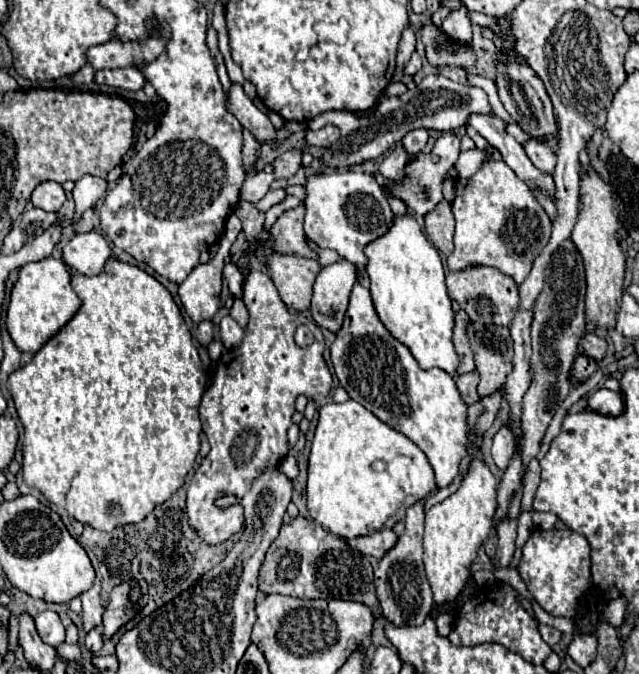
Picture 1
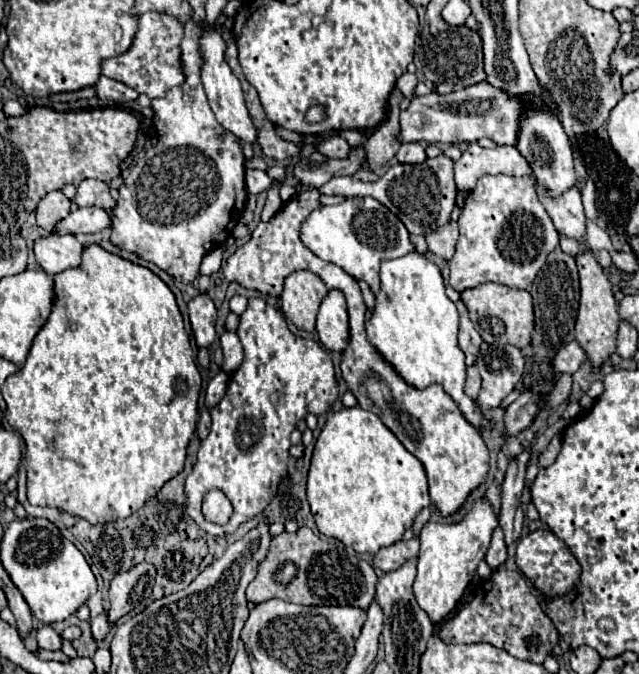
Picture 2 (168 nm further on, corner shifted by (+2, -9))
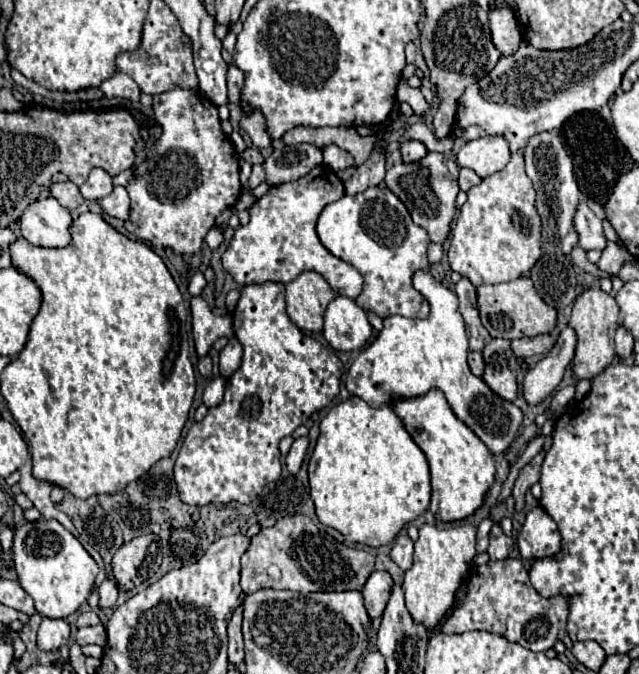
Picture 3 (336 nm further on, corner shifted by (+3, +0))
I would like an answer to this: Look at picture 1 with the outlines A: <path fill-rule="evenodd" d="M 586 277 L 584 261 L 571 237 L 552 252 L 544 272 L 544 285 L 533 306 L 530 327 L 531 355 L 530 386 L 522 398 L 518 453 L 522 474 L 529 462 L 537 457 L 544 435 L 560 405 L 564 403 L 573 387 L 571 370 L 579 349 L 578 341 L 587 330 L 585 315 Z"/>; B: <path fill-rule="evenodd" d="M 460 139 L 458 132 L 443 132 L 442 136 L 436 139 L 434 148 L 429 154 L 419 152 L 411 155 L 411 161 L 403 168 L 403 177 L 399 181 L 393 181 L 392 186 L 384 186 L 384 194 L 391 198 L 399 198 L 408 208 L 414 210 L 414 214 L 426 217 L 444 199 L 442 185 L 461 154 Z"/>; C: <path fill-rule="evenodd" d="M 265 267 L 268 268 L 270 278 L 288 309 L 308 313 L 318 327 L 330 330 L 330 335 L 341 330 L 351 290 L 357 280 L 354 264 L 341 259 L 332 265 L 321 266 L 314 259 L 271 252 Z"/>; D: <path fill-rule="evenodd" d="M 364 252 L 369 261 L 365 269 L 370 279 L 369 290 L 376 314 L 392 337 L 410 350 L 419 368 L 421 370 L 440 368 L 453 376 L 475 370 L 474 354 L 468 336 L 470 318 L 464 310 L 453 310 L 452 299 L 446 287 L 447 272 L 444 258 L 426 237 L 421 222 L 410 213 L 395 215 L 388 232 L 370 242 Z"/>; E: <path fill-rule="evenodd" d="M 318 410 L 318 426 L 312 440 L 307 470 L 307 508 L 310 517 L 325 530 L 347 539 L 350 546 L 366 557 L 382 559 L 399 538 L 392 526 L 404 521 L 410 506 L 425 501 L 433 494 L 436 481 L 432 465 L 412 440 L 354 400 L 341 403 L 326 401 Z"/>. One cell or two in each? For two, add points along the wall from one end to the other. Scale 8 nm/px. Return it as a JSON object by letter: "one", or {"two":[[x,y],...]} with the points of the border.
{"A":"one","B":"one","C":{"two":[[323,266],[312,282],[312,295],[308,312]]},"D":{"two":[[455,311],[452,342],[460,361],[456,370],[457,374]]},"E":{"two":[[391,529],[384,528],[370,535],[360,535],[347,539]]}}

